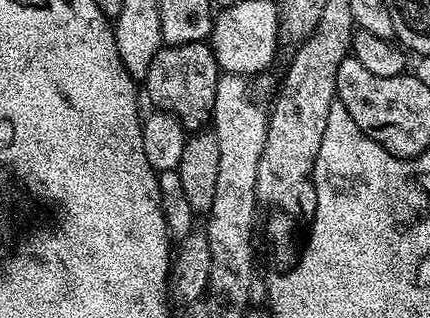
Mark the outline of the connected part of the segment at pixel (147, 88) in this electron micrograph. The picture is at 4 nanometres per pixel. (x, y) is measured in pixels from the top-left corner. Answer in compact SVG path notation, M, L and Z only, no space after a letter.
M207 42L164 45L154 61L150 61L150 69L142 80L142 91L146 99L148 94L155 110L170 113L184 126L185 132L195 133L209 126L214 109L215 87L221 74Z

